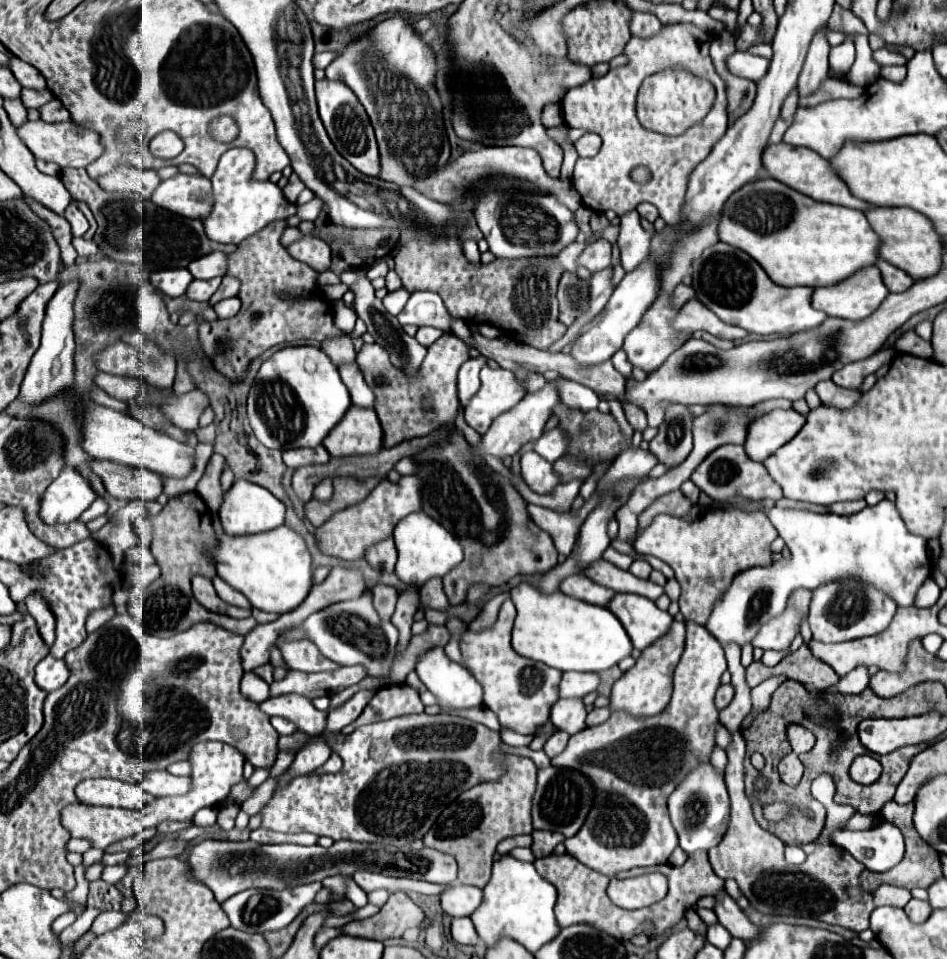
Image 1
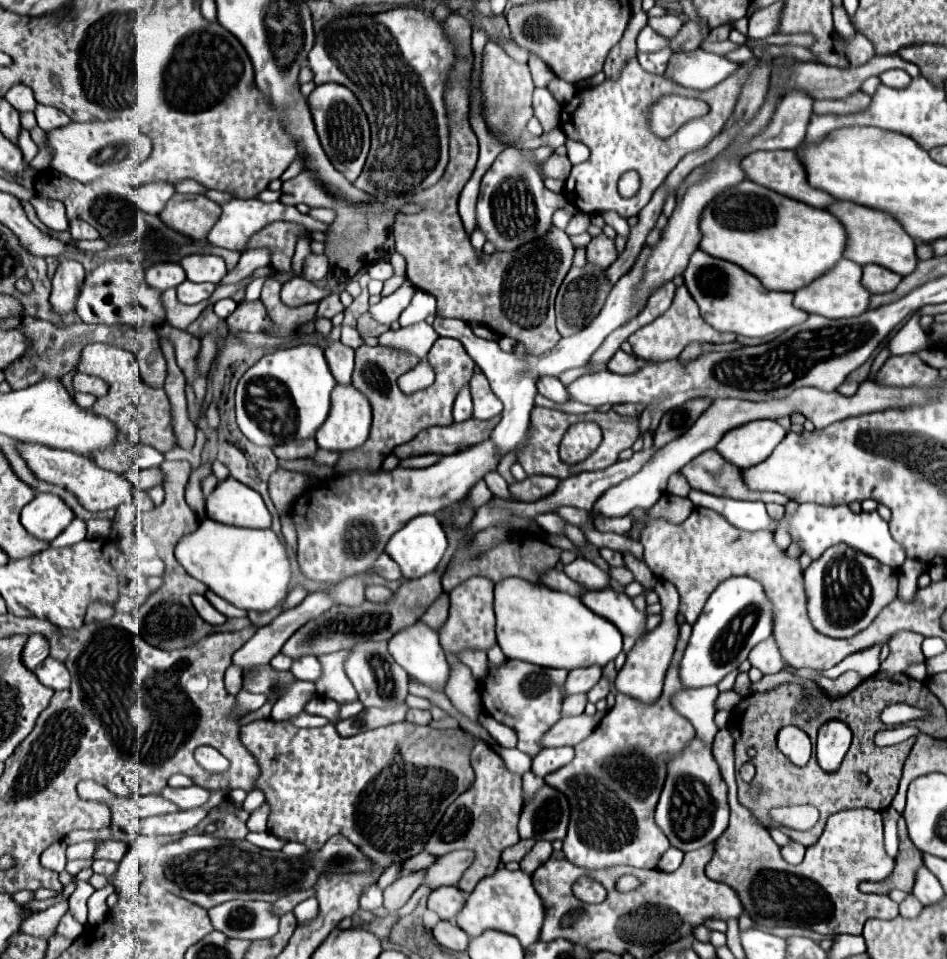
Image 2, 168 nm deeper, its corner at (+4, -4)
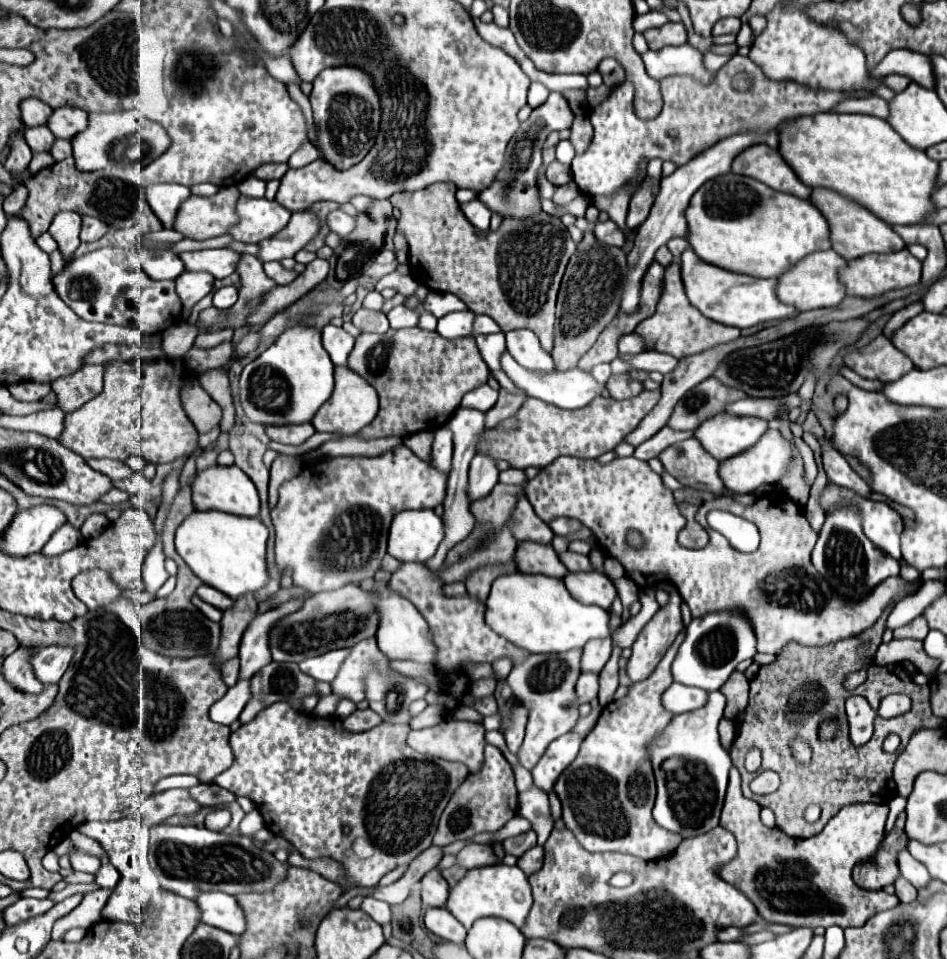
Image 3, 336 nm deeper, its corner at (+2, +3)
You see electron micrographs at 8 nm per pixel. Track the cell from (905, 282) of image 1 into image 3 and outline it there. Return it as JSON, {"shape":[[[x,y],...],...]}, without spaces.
{"shape":[[[907,249],[889,255],[863,255],[847,263],[847,269],[841,273],[843,283],[847,285],[847,295],[857,297],[875,297],[891,289],[901,289],[907,285],[915,285],[921,279],[921,261],[915,259]]]}

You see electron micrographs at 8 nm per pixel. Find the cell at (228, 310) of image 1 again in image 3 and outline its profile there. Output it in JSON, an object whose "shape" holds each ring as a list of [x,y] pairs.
{"shape":[[[233,285],[221,287],[213,295],[213,307],[217,307],[217,309],[229,309],[235,301],[237,301],[237,289]]]}

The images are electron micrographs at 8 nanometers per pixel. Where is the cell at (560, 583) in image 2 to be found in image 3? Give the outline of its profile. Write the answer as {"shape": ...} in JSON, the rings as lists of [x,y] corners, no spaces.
{"shape":[[[525,541],[517,547],[515,561],[519,561],[519,569],[523,573],[541,573],[541,575],[555,577],[555,579],[563,579],[569,573],[567,567],[559,561],[551,545]]]}

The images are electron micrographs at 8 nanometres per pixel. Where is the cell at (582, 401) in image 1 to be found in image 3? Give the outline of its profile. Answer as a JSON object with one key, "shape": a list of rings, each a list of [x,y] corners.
{"shape":[[[519,329],[519,331],[509,331],[505,335],[507,335],[507,351],[519,365],[531,371],[543,371],[543,373],[555,371],[551,355],[541,349],[535,333],[531,333],[529,329]]]}

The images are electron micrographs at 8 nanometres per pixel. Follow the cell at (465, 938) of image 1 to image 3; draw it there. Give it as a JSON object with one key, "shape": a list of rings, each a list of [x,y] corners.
{"shape":[[[427,909],[425,927],[433,935],[451,943],[463,943],[467,935],[467,929],[447,909]]]}

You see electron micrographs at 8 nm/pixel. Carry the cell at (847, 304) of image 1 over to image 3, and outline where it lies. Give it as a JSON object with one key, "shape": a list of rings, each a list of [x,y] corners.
{"shape":[[[833,249],[823,253],[811,253],[811,257],[799,261],[799,265],[791,269],[791,273],[783,273],[783,277],[779,277],[779,299],[787,305],[795,305],[799,311],[835,307],[847,297],[845,285],[839,281],[839,269],[843,267],[847,267],[847,261]]]}

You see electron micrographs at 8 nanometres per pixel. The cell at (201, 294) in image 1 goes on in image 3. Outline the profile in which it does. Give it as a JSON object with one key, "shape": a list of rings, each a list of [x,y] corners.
{"shape":[[[183,271],[183,275],[179,279],[175,279],[175,283],[177,283],[177,295],[181,297],[185,307],[193,307],[199,299],[203,299],[207,293],[211,293],[213,281],[215,279],[209,273]]]}

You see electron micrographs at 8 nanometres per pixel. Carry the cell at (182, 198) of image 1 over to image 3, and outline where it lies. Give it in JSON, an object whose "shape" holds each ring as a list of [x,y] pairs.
{"shape":[[[221,187],[211,197],[191,195],[181,203],[173,229],[199,241],[225,235],[235,225],[235,201],[239,195],[237,187]]]}

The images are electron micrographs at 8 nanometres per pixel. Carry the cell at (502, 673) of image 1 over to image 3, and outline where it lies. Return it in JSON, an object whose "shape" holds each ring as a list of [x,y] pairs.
{"shape":[[[579,649],[567,653],[555,653],[555,655],[529,655],[523,663],[515,665],[509,677],[505,679],[515,699],[529,711],[525,741],[517,751],[519,763],[527,769],[533,769],[535,763],[545,753],[547,745],[553,739],[569,733],[579,719],[579,711],[575,705],[575,683],[581,675],[579,659],[581,659]]]}

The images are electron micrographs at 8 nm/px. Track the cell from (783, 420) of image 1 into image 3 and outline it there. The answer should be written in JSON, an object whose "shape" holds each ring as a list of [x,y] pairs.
{"shape":[[[715,415],[707,419],[695,431],[695,439],[715,455],[715,459],[725,461],[731,459],[749,447],[757,445],[757,441],[769,429],[765,419],[759,417],[721,417]]]}

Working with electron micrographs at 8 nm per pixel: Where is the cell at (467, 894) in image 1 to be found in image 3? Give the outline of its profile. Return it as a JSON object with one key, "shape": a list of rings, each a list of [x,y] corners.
{"shape":[[[433,869],[431,873],[427,873],[423,879],[423,905],[425,907],[445,907],[447,899],[449,899],[449,885],[443,879],[443,875]]]}

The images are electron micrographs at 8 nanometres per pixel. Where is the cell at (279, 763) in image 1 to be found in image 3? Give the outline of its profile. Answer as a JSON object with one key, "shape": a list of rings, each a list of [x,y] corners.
{"shape":[[[251,809],[251,811],[243,817],[243,821],[241,821],[241,825],[239,825],[239,833],[241,833],[241,835],[247,835],[247,837],[253,837],[261,827],[263,827],[263,817],[261,817],[261,813],[259,813],[257,809]]]}

